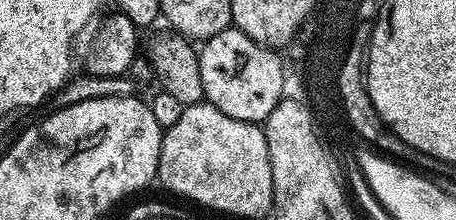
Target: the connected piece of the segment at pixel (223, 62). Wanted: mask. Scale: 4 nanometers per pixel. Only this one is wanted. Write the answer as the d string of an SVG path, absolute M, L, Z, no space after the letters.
M237 28L225 30L216 36L205 39L200 46L198 63L200 64L200 80L204 84L205 101L236 120L255 124L265 123L272 108L276 108L276 104L283 99L283 63L279 55L259 42L254 42Z

